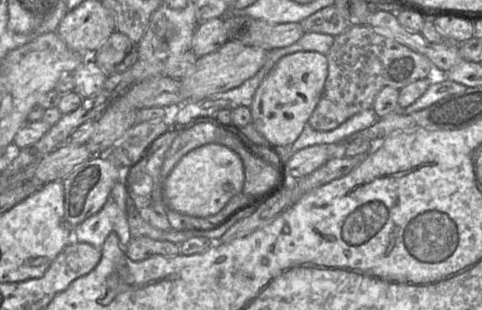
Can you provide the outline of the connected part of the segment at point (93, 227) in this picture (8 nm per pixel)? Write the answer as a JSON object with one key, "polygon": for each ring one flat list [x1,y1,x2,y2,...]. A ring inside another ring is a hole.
{"polygon":[[117,181,102,209,73,228,73,240,92,244,101,250,108,235,115,232,122,247,126,247,132,239,127,220,126,191,124,181]]}

